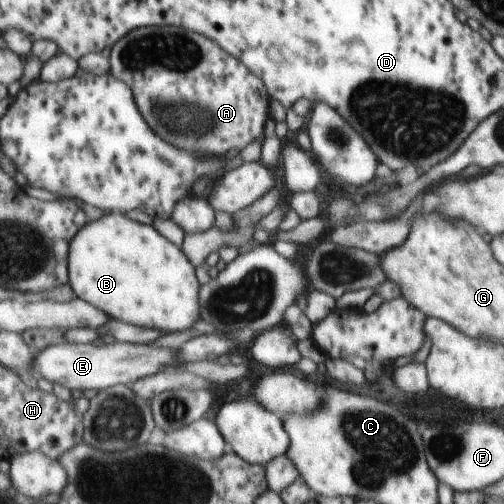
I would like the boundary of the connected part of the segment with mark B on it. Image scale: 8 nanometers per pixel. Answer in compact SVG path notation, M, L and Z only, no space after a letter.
M105 213L75 238L69 250L69 281L77 297L107 312L113 319L163 332L187 332L201 320L201 282L197 268L181 246L159 234L153 225L141 224L124 213Z

